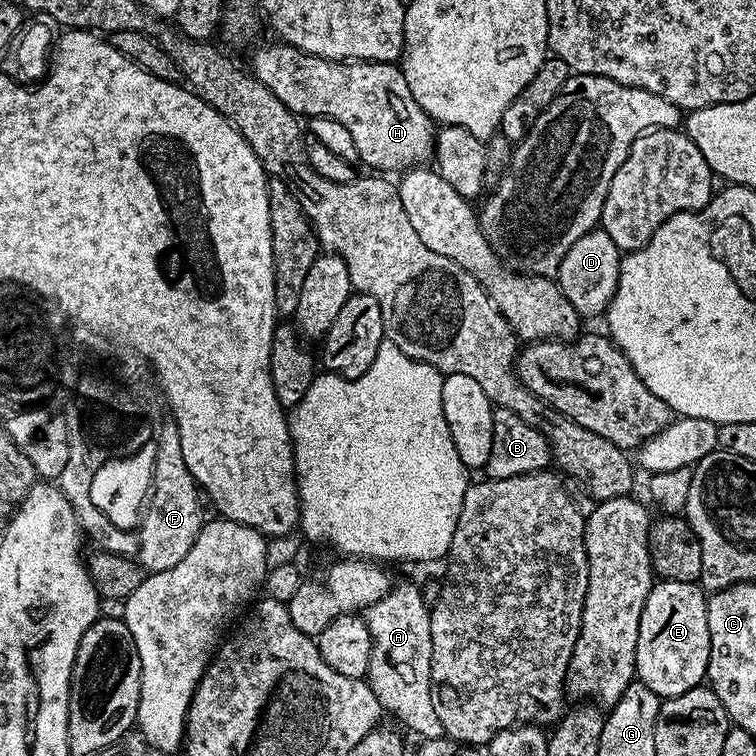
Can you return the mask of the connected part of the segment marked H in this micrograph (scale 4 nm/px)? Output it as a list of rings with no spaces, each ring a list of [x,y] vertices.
[[[275,42],[264,44],[252,56],[250,71],[256,79],[261,80],[266,87],[289,108],[291,112],[303,114],[305,117],[325,116],[334,118],[334,122],[342,122],[346,130],[354,137],[354,146],[358,146],[359,163],[369,164],[369,169],[380,174],[399,173],[417,166],[424,166],[433,159],[436,151],[436,132],[433,121],[414,102],[414,94],[410,94],[410,86],[404,77],[403,67],[395,63],[375,64],[369,60],[345,62],[343,60],[327,60],[317,56],[309,56],[293,44]]]

